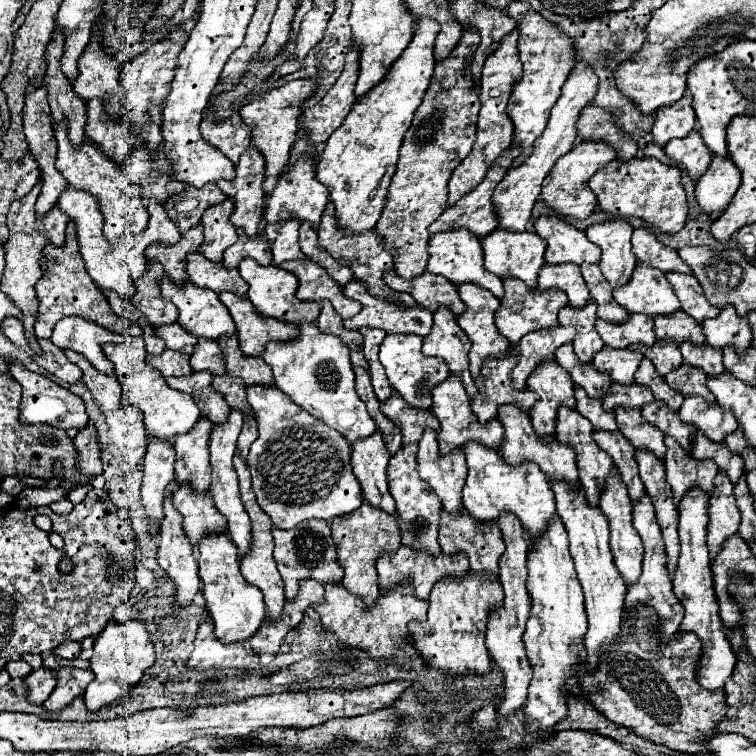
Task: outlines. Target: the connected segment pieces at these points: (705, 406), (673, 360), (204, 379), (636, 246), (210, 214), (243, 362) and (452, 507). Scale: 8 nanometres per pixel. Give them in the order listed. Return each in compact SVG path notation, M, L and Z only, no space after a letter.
M693 394L685 398L679 416L683 422L695 424L695 428L705 432L705 436L713 442L725 440L725 436L729 432L735 432L739 426L733 412L723 410L717 402L707 402L701 396Z
M657 340L653 346L631 344L629 348L641 352L643 356L647 356L655 364L655 368L657 368L657 372L661 376L665 376L667 372L679 368L679 364L683 362L681 352L679 352L679 346L677 346L675 340Z
M207 370L181 378L167 378L167 384L175 390L191 394L203 416L207 416L213 424L221 424L227 418L229 406L225 398L211 386L211 374Z
M637 228L633 232L633 250L639 262L651 264L655 268L659 268L661 272L683 272L683 274L691 274L691 268L679 258L677 250L667 248L665 244L661 244L657 240L657 236L653 232L649 232L647 228Z
M227 198L223 204L207 208L201 218L205 226L205 242L199 246L199 252L211 258L213 262L221 262L223 252L237 240L237 228L229 220L233 210L235 204L231 198Z
M237 334L221 336L219 346L225 352L225 362L227 362L227 374L231 376L241 376L247 386L251 384L273 384L273 374L271 368L265 364L261 356L245 356L239 350L239 340Z
M431 428L419 440L417 472L441 498L447 512L457 514L461 510L461 490L467 478L465 454L453 450L443 456L437 446L437 434Z

